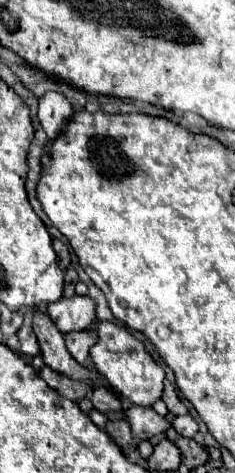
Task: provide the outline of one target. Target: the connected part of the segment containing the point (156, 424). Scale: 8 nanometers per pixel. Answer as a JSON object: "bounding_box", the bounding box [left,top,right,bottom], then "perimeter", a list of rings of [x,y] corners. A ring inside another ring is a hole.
{"bounding_box":[126,405,170,441],"perimeter":[[[132,405],[126,409],[126,419],[132,427],[132,435],[136,441],[142,439],[150,439],[154,435],[164,433],[170,425],[170,421],[166,421],[166,417],[158,415],[152,407],[140,407],[140,405]]]}

